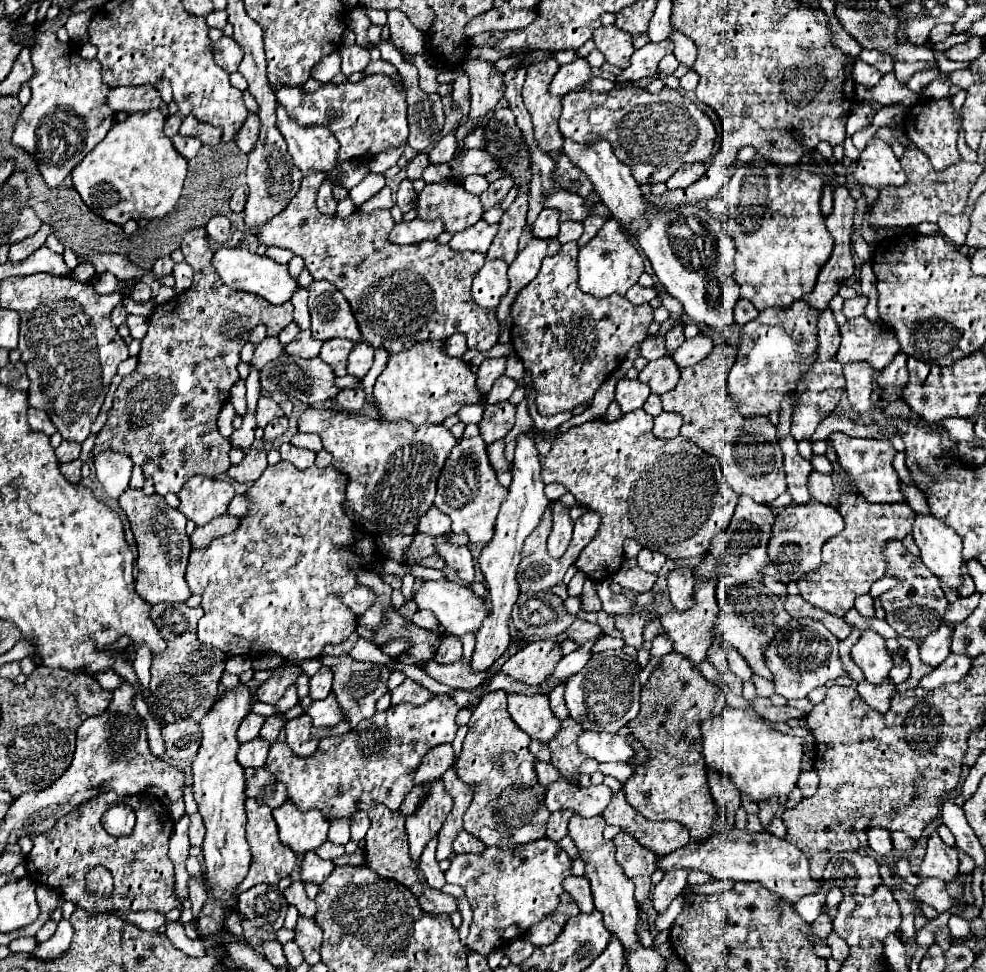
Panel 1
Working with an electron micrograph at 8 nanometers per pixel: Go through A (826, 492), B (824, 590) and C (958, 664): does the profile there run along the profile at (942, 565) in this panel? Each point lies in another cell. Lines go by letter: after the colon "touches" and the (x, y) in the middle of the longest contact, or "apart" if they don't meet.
A: apart
B: touches (912, 523)
C: apart

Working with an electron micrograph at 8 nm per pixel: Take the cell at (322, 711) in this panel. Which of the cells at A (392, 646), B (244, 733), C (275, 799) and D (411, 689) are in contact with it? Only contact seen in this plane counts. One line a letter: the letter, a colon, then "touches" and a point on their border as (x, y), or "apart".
A: apart
B: apart
C: apart
D: apart

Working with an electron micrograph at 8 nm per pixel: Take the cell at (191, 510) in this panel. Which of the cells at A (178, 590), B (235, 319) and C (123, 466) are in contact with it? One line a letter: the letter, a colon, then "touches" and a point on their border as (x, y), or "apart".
A: touches (182, 513)
B: touches (195, 476)
C: apart

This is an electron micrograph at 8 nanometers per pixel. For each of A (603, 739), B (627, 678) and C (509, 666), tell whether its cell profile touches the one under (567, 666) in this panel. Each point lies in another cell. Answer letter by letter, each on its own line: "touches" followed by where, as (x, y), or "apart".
A: apart
B: touches (578, 672)
C: touches (554, 669)

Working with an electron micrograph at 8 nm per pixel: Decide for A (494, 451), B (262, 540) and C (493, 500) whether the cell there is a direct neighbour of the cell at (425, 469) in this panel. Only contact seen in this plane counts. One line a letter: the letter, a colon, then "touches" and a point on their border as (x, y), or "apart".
A: apart
B: touches (346, 481)
C: touches (440, 471)

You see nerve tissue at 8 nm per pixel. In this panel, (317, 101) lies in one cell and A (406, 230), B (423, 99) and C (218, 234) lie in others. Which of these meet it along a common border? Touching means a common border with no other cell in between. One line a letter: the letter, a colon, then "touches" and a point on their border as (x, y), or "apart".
A: apart
B: touches (406, 113)
C: apart

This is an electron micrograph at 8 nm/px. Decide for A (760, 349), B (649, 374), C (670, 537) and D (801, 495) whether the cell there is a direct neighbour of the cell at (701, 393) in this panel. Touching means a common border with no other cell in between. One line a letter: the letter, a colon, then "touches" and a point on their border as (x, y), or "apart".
A: touches (732, 397)
B: touches (675, 386)
C: touches (716, 458)
D: touches (783, 463)

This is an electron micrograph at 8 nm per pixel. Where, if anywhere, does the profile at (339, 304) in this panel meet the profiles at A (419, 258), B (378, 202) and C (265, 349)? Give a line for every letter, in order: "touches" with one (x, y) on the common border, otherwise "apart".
A: touches (346, 300)
B: apart
C: apart

